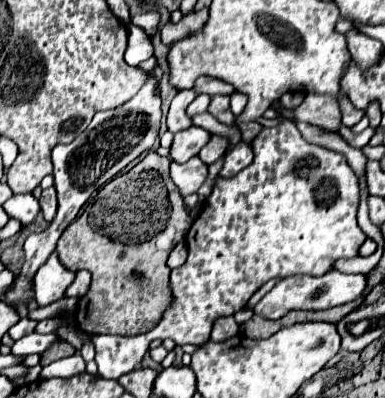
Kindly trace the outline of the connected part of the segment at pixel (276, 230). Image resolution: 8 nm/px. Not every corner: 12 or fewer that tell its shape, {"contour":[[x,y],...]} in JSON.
{"contour":[[284,120],[216,176],[174,304],[92,336],[102,378],[206,344],[272,278],[356,258],[358,176]]}

